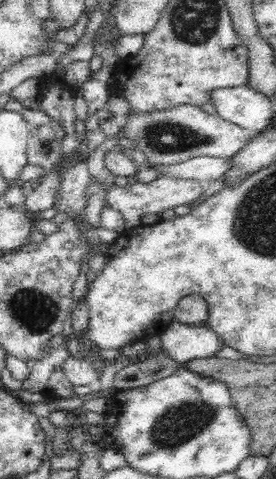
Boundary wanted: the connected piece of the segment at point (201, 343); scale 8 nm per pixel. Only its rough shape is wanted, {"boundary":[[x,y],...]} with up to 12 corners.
{"boundary":[[173,320],[162,350],[176,363],[214,356],[224,344],[205,324]]}

